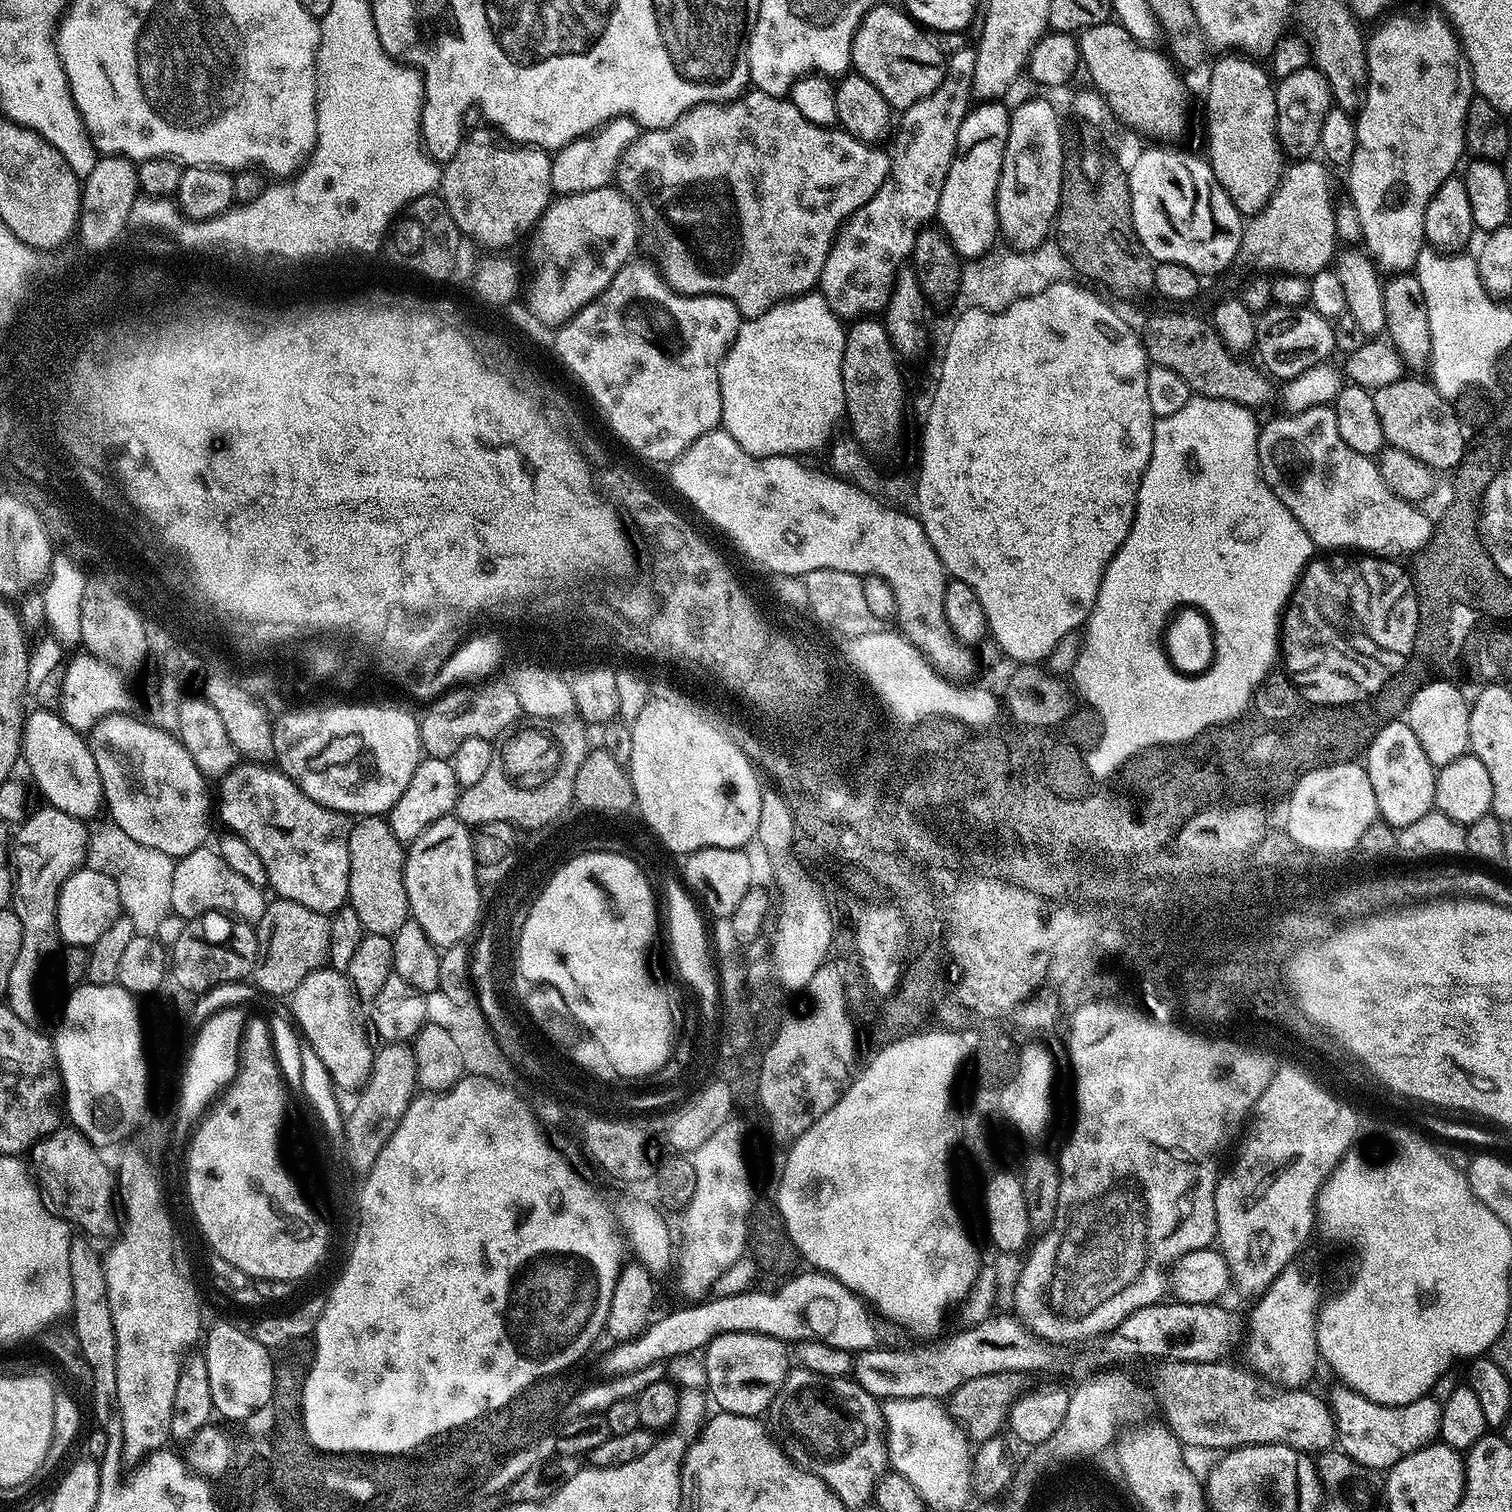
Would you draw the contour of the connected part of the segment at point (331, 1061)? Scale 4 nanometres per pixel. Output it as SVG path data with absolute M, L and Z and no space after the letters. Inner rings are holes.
M327 966L318 968L302 978L300 985L290 993L291 1000L291 1019L298 1025L303 1039L312 1047L314 1054L322 1058L322 1066L326 1066L333 1085L352 1093L363 1088L372 1069L374 1048L368 1045L369 1033L365 1021L363 1024L356 1013L358 1004L347 975Z

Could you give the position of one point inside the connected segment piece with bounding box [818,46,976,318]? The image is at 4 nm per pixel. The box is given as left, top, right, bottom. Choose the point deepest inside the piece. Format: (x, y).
(878, 239)

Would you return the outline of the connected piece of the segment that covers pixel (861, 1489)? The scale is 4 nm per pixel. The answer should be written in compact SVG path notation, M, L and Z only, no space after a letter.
M793 1367L767 1410L766 1424L793 1464L817 1476L849 1510L859 1510L872 1500L878 1478L889 1467L882 1404L859 1386L852 1386L849 1392L840 1388L827 1392L824 1384L825 1377L814 1374L809 1368Z

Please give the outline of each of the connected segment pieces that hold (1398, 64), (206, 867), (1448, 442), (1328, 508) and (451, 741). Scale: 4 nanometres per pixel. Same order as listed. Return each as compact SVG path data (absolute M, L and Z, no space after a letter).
M1439 11L1390 15L1385 15L1379 21L1381 24L1366 36L1367 84L1364 99L1360 101L1354 116L1356 149L1352 160L1346 165L1346 172L1348 192L1352 195L1350 206L1358 214L1364 235L1362 244L1365 249L1368 247L1367 255L1385 273L1404 274L1415 269L1417 255L1425 245L1424 219L1430 198L1465 159L1466 110L1472 101L1474 89L1472 68L1464 56L1456 29Z
M203 846L193 853L176 860L174 882L170 882L172 911L185 922L192 922L195 916L207 917L210 912L222 912L237 921L257 925L266 910L268 900L259 888L250 886L242 874L226 866L215 847Z
M1405 378L1398 382L1390 382L1390 386L1382 386L1372 392L1374 398L1374 411L1382 422L1382 434L1387 447L1406 450L1406 454L1414 454L1418 462L1422 462L1426 467L1433 470L1440 468L1459 469L1460 459L1464 457L1466 451L1466 433L1464 427L1458 422L1458 414L1454 414L1452 404L1427 379L1411 380Z
M1331 406L1281 415L1274 417L1265 428L1263 425L1256 437L1260 474L1269 490L1288 507L1294 518L1298 518L1302 530L1310 534L1317 549L1355 550L1360 554L1389 558L1388 556L1411 557L1428 545L1434 531L1434 520L1420 509L1423 507L1392 493L1390 486L1382 482L1379 463L1373 457L1358 454L1358 450L1350 450L1350 446L1342 442Z
M492 680L489 684L474 684L478 682L464 682L459 686L448 688L447 691L437 696L427 705L424 713L419 713L418 723L420 726L420 746L425 757L434 760L448 760L466 738L486 738L495 741L511 729L517 720L521 719L522 713L518 706L518 694L514 694L511 683L500 680Z

